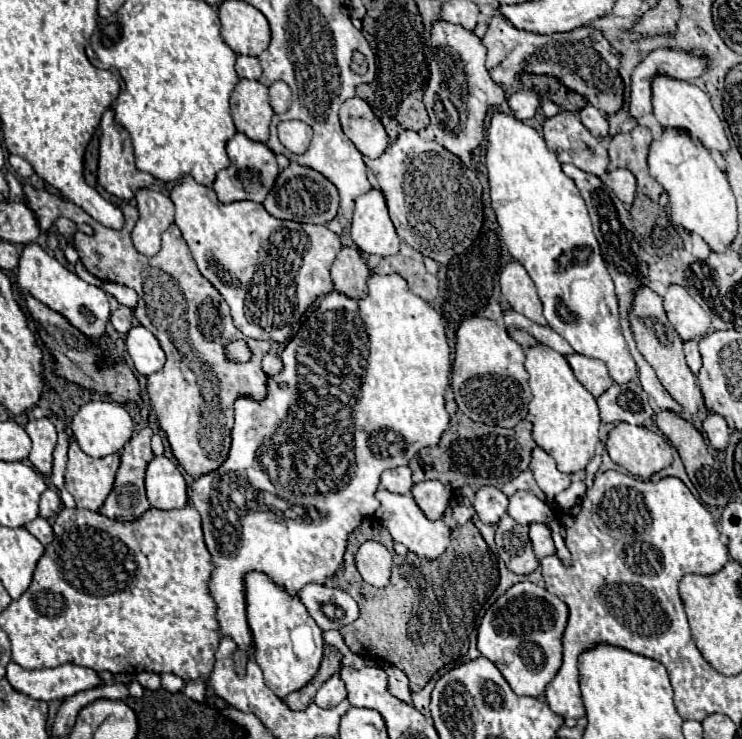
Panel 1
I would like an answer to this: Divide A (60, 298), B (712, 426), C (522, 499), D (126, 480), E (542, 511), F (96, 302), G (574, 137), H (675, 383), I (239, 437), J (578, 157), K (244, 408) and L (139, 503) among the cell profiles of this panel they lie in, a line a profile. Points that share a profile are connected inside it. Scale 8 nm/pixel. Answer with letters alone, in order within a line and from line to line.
A F
B
C E
D L
G J
H
I K

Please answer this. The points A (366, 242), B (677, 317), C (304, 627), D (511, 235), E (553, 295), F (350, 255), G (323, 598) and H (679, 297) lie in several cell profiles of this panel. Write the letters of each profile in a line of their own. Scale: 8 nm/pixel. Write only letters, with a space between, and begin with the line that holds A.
A
B H
C
D E
F
G

